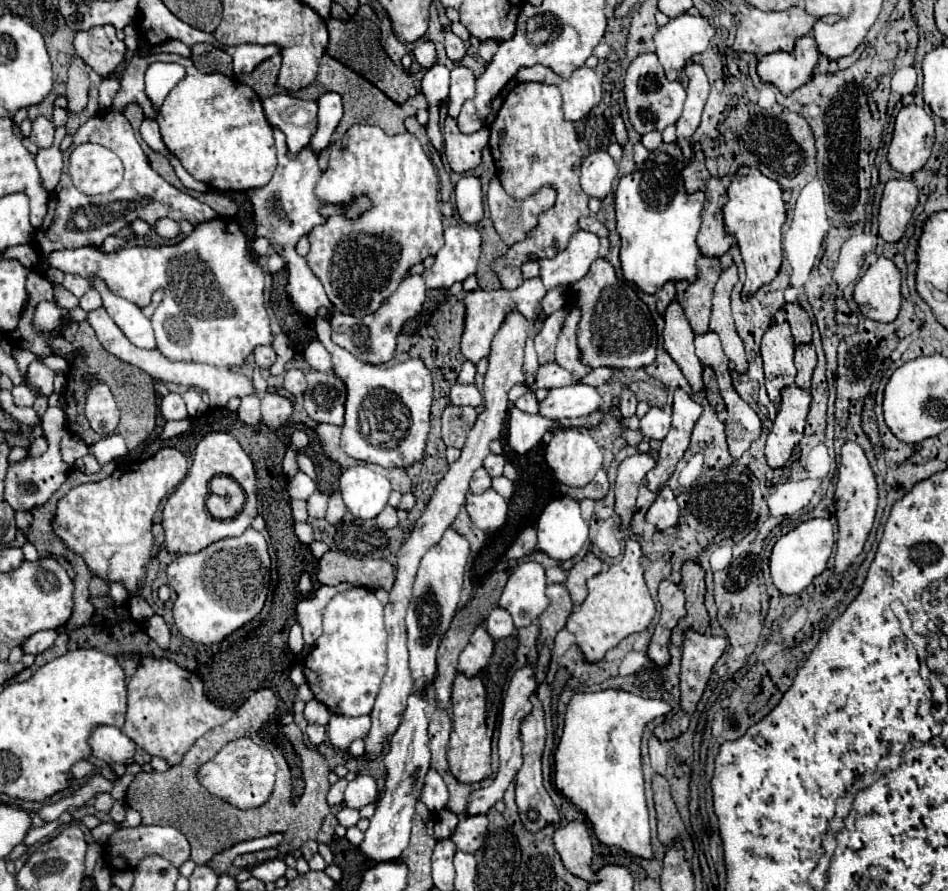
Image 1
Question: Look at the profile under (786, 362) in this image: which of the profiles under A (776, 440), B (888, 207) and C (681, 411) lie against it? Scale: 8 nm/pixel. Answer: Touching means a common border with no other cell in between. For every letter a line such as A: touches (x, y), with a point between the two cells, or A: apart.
A: touches (782, 390)
B: apart
C: apart

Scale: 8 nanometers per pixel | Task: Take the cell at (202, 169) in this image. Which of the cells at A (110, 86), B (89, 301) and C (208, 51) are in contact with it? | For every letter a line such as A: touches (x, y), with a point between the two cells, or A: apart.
A: touches (117, 91)
B: apart
C: touches (210, 72)

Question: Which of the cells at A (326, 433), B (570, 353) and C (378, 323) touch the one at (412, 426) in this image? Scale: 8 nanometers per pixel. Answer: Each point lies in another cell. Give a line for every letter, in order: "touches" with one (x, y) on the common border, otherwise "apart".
A: touches (344, 450)
B: apart
C: touches (348, 350)

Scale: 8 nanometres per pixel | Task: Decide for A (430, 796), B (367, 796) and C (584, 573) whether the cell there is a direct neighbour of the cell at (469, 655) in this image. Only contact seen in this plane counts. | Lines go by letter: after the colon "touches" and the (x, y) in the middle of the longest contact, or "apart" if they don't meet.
A: apart
B: apart
C: apart

